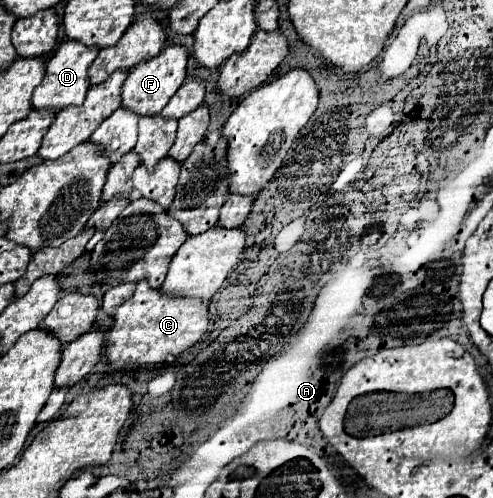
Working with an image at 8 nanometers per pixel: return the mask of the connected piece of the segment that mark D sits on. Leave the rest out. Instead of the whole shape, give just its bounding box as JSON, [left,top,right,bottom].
[32,41,98,113]

